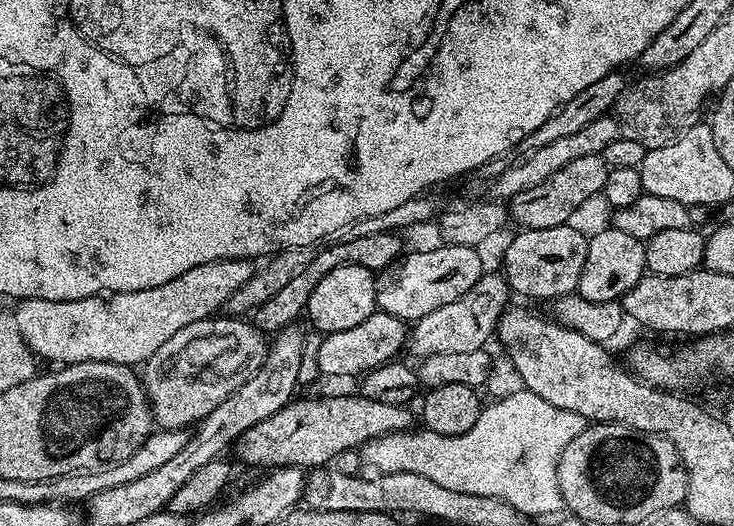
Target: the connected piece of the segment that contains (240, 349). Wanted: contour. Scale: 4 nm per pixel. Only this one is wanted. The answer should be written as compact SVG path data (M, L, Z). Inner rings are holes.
M208 322L203 328L212 340L200 336L196 345L192 345L193 329L183 328L146 361L146 397L157 429L164 430L162 416L182 416L192 410L196 410L194 414L202 421L227 396L238 391L247 380L251 380L256 369L264 364L266 336L250 322L244 322L237 328L215 328L212 322ZM228 344L237 344L236 352L231 352Z

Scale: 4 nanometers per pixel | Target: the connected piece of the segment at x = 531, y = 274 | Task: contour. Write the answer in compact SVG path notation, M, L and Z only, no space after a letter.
M567 224L549 228L530 228L517 231L517 236L504 252L508 266L506 278L513 293L529 296L532 300L549 300L571 296L580 287L582 270L586 266L586 250L589 237L578 234L578 230Z

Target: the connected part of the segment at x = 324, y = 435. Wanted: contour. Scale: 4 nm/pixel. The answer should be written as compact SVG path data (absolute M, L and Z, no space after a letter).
M353 394L353 396L320 396L317 400L293 399L278 414L250 426L234 443L236 456L240 460L249 460L252 464L283 465L285 468L302 468L311 470L335 461L339 452L359 449L367 440L383 436L385 432L399 431L405 424L404 417L409 409L404 406L386 406L370 398Z

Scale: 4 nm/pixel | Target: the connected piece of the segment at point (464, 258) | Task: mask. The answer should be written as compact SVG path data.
M444 244L425 252L412 252L399 263L388 265L376 277L376 307L405 322L421 320L438 306L450 306L485 275L484 260L477 249Z

